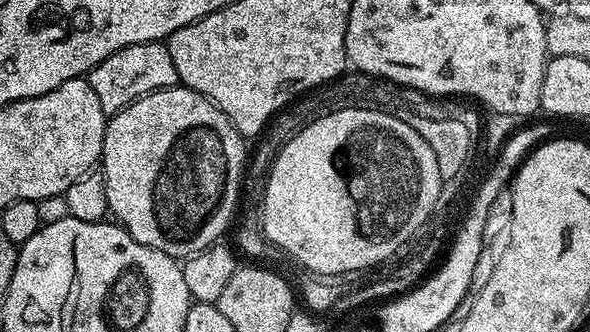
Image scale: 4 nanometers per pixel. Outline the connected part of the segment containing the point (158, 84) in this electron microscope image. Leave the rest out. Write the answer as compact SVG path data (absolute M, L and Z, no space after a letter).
M164 41L131 44L107 56L107 60L93 67L87 77L106 116L118 114L124 106L130 106L135 100L154 94L156 90L166 90L178 85L175 64Z

